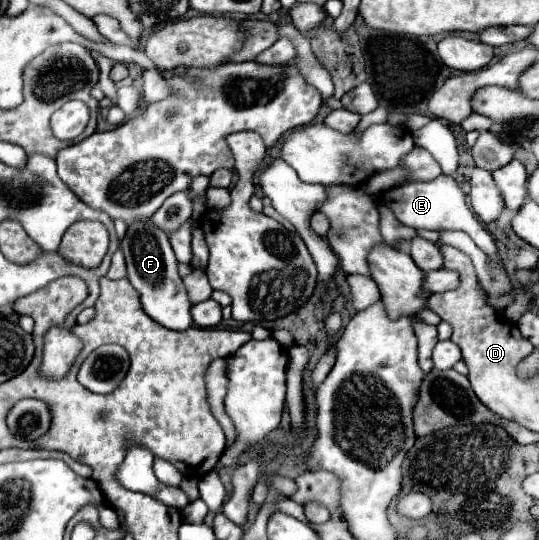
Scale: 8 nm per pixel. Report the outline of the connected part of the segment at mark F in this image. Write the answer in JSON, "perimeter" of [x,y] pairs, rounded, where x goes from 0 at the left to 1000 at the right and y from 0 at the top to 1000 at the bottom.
{"perimeter":[[[260,407],[237,419],[234,437],[223,448],[223,463],[234,478],[237,496],[237,519],[256,537],[260,559],[267,567],[267,578],[315,611],[345,611],[356,604],[353,585],[353,559],[345,548],[345,537],[338,530],[338,519],[330,511],[330,485],[319,467],[319,456],[312,448],[308,430],[301,430],[282,407]]]}

